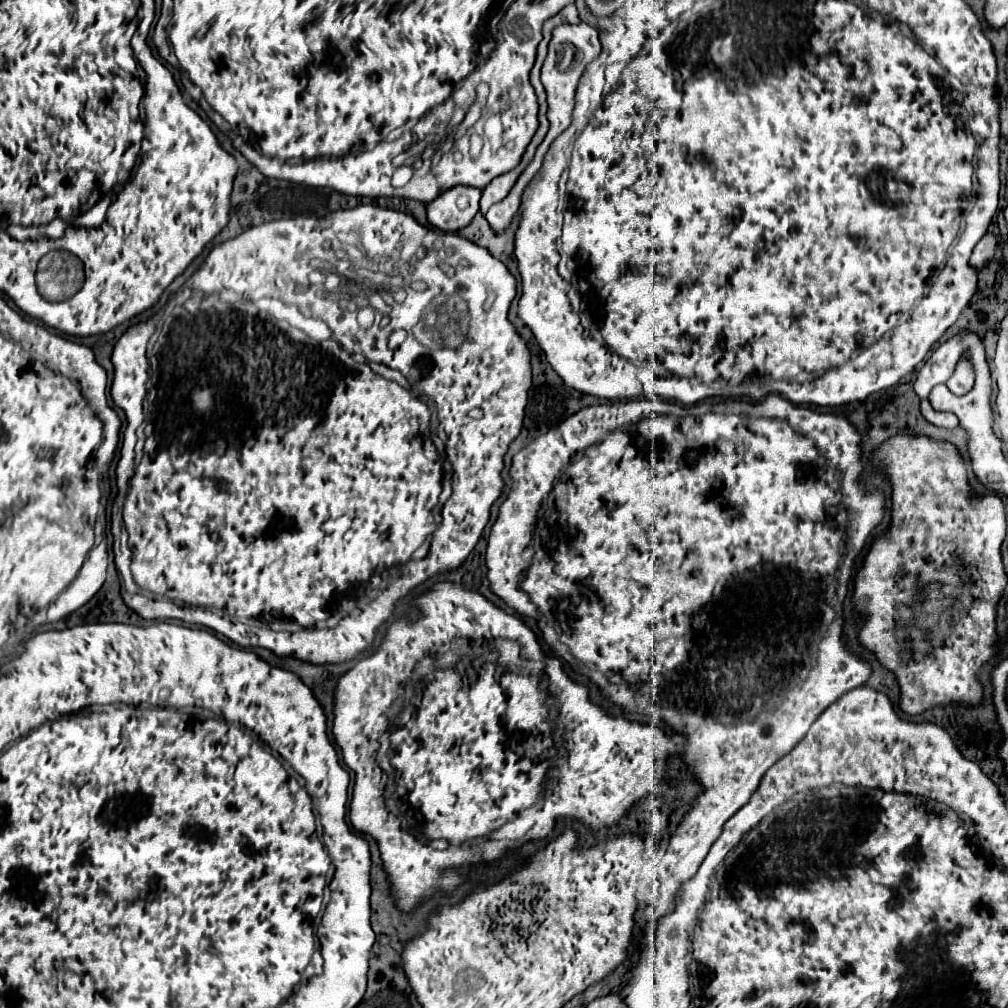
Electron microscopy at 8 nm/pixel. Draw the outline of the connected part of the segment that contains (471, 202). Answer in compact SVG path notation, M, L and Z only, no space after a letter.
M456 187L428 203L428 221L440 231L458 231L466 227L478 213L480 189Z

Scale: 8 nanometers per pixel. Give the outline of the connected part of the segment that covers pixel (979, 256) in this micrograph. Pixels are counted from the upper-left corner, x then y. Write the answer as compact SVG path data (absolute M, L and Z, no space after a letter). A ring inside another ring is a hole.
M986 233L974 247L972 251L972 257L970 257L970 265L980 271L984 265L988 265L992 259L994 259L994 253L996 253L996 237Z

